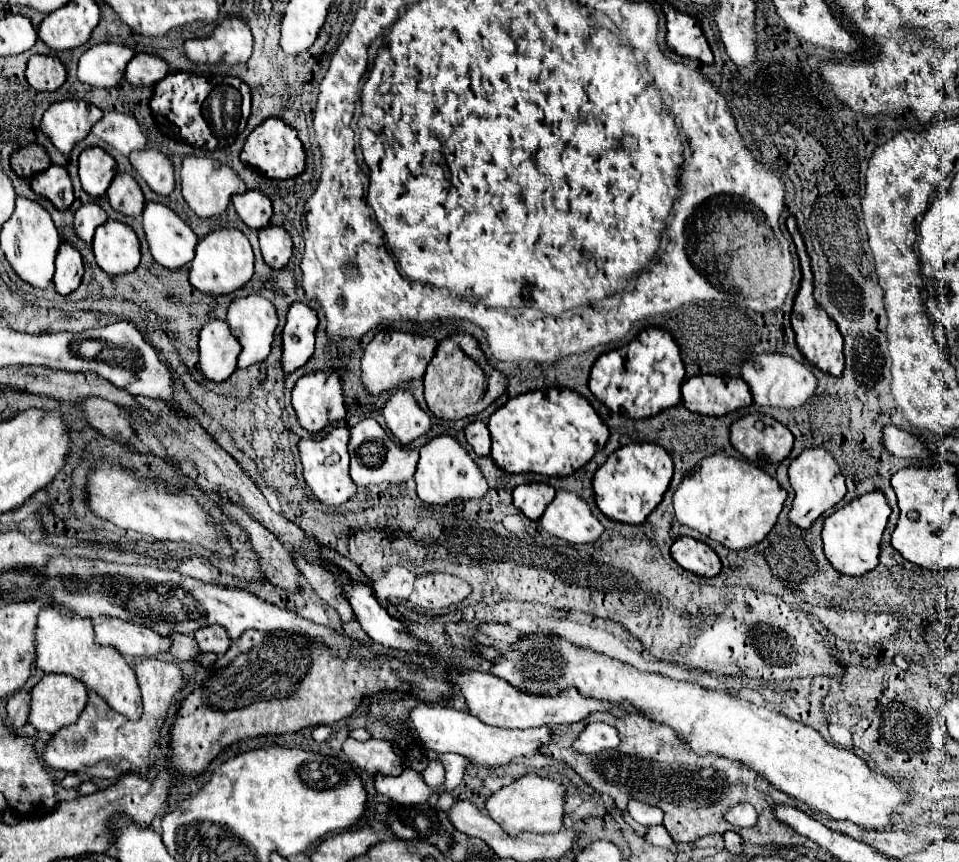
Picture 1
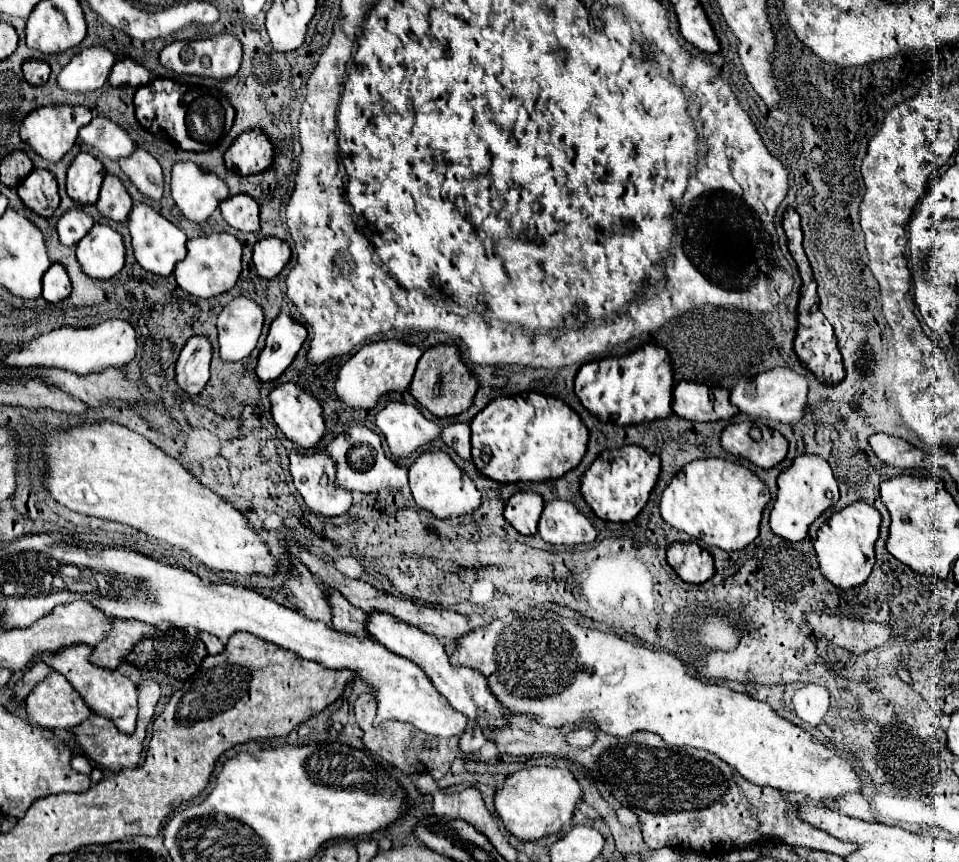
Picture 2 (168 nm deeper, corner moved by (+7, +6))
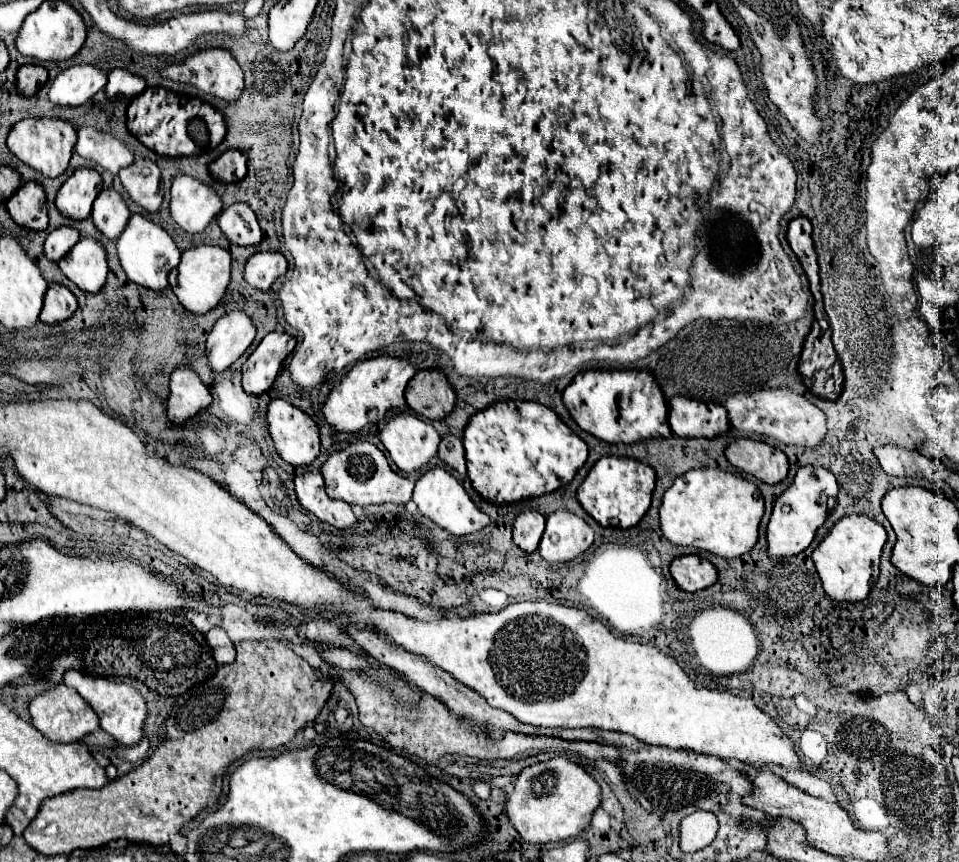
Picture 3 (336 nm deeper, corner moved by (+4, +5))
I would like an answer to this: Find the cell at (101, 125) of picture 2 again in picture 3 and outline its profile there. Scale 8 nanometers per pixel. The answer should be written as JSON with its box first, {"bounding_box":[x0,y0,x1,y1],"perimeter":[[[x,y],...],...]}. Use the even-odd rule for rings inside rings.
{"bounding_box":[75,126,133,174],"perimeter":[[[89,126],[77,130],[75,152],[81,158],[99,164],[111,174],[119,174],[121,168],[127,168],[133,162],[133,152],[123,142],[107,132],[99,132]]]}

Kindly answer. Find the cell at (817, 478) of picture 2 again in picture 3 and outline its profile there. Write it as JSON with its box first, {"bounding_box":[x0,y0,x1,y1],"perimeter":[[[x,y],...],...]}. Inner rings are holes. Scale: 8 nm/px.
{"bounding_box":[767,466,839,558],"perimeter":[[[805,466],[797,472],[795,482],[779,496],[767,526],[767,556],[791,558],[803,552],[815,538],[817,528],[827,518],[827,500],[839,492],[835,476],[823,466]]]}

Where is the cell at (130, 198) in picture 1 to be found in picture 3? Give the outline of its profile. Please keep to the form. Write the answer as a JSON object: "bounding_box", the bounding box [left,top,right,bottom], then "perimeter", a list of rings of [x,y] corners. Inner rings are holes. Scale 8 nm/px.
{"bounding_box":[91,190,131,240],"perimeter":[[[103,190],[97,196],[91,212],[93,224],[109,240],[117,240],[121,236],[129,222],[129,216],[131,212],[127,210],[123,198],[115,190]]]}

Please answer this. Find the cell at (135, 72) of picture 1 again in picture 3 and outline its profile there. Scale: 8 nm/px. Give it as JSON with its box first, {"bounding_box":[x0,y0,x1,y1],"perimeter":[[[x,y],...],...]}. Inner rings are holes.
{"bounding_box":[105,70,147,100],"perimeter":[[[111,70],[109,72],[109,80],[105,86],[105,96],[109,100],[117,100],[117,98],[133,98],[137,96],[143,88],[147,88],[145,80],[127,72],[127,70]]]}

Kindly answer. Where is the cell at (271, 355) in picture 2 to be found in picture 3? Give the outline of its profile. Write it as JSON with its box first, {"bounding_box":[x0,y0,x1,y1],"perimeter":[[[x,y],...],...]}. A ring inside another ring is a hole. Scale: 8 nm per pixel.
{"bounding_box":[243,332,295,394],"perimeter":[[[269,332],[253,354],[243,362],[243,390],[247,394],[263,394],[271,388],[281,362],[293,352],[295,338],[285,332]]]}

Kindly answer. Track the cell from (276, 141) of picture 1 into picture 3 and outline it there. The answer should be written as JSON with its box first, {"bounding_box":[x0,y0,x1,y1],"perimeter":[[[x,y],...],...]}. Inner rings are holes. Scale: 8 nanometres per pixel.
{"bounding_box":[209,150,247,182],"perimeter":[[[227,150],[209,164],[209,174],[219,182],[239,182],[247,174],[247,156],[239,150]]]}

